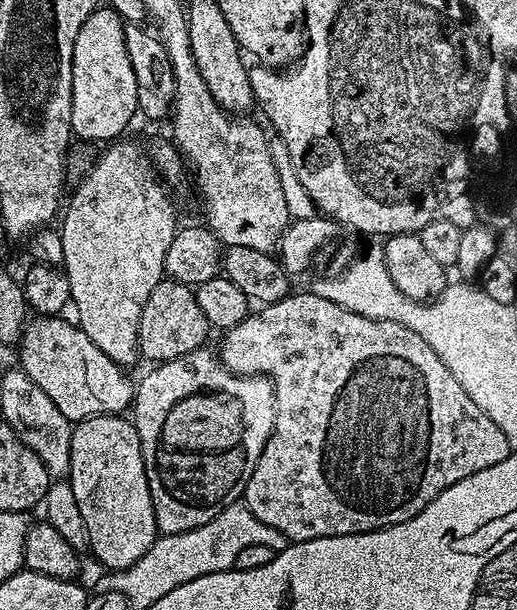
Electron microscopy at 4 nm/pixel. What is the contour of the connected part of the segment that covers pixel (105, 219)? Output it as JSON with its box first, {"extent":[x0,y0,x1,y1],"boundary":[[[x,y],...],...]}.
{"extent":[59,142,179,369],"boundary":[[[114,142],[102,150],[106,151],[98,157],[97,164],[86,173],[73,196],[70,199],[68,196],[59,230],[63,241],[63,270],[71,285],[71,307],[77,310],[77,326],[95,341],[95,345],[99,345],[99,349],[103,349],[103,353],[107,353],[107,357],[111,357],[111,361],[129,369],[139,359],[137,338],[143,305],[147,305],[151,289],[166,278],[167,249],[179,229],[179,222],[177,211],[165,192],[166,184],[159,178],[146,148],[125,142]]]}

